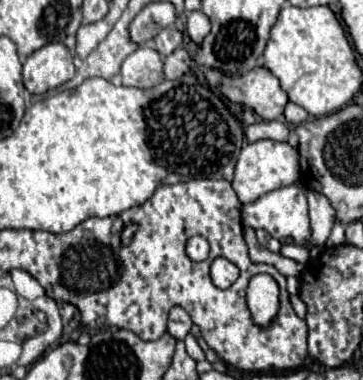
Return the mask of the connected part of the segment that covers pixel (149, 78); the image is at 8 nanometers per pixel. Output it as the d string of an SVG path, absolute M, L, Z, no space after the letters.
M139 47L121 65L123 85L149 89L159 85L163 77L163 61L155 49Z

